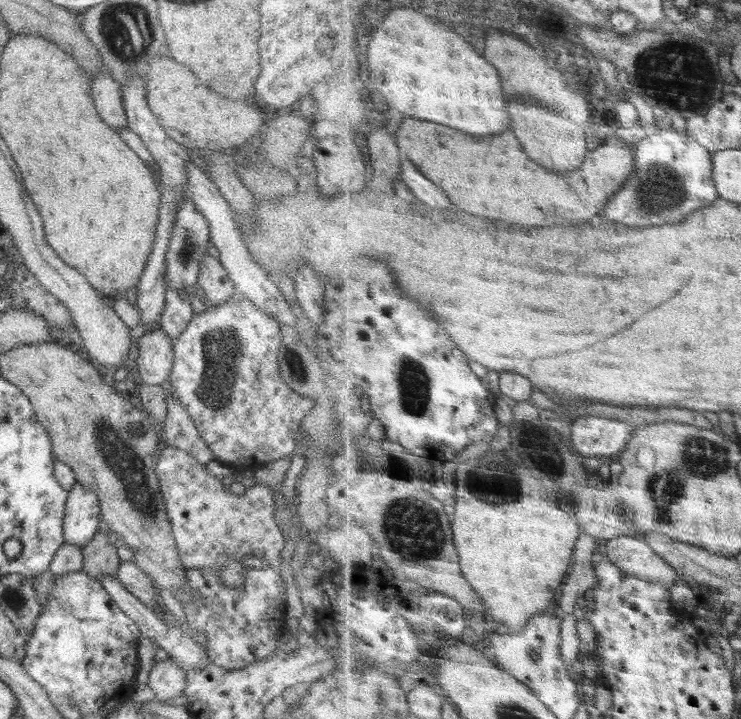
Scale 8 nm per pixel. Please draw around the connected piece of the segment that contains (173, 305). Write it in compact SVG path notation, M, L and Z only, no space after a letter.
M170 286L164 295L165 309L160 318L160 327L172 340L177 338L188 326L193 315L190 300L187 302Z

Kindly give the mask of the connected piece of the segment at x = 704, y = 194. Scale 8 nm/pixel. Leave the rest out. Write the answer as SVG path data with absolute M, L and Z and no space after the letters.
M660 128L655 134L649 134L642 142L636 143L636 148L637 172L620 192L612 196L607 210L599 218L624 222L628 226L664 226L682 222L694 212L711 207L720 199L721 194L715 181L714 153L686 132Z

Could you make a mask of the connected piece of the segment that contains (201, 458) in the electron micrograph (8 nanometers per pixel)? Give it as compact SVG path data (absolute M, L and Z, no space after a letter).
M166 381L162 388L166 392L167 414L164 423L159 426L160 430L166 433L166 444L186 451L198 462L208 464L215 459L214 453L192 422L186 407L176 399L174 387Z

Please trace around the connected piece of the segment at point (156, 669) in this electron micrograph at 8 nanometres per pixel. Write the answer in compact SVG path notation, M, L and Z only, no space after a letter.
M171 659L162 660L154 663L147 684L154 692L156 700L172 700L184 693L186 672L176 666Z

